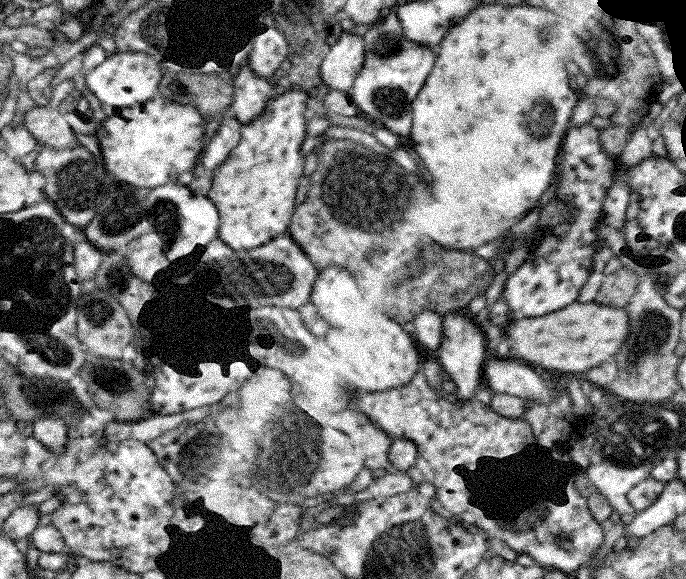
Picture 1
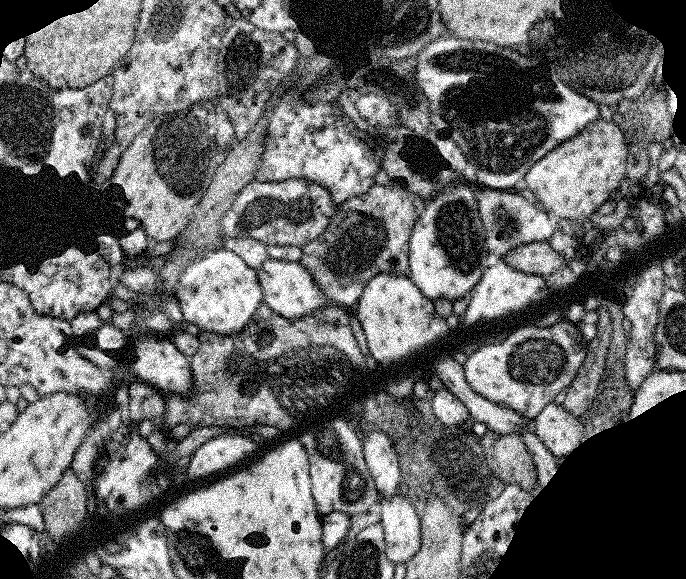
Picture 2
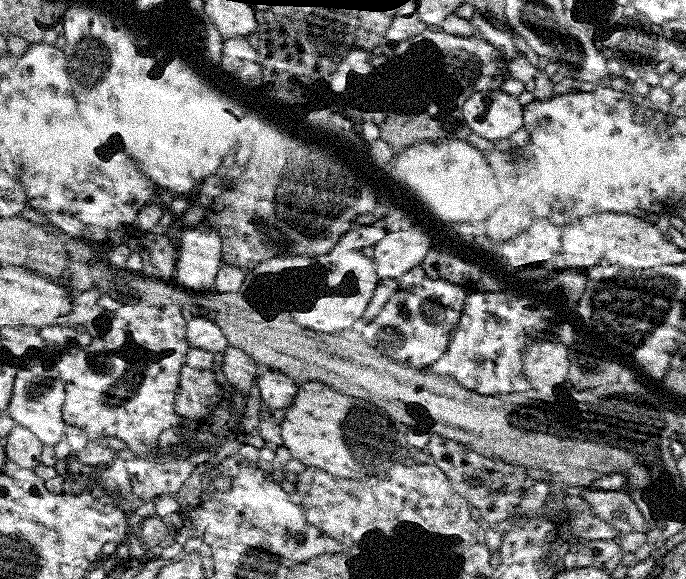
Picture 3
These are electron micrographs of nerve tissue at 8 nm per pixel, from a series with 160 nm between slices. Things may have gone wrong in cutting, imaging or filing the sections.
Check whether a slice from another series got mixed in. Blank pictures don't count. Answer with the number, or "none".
none

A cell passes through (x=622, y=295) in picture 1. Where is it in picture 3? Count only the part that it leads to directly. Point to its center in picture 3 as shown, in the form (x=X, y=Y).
(x=21, y=244)

